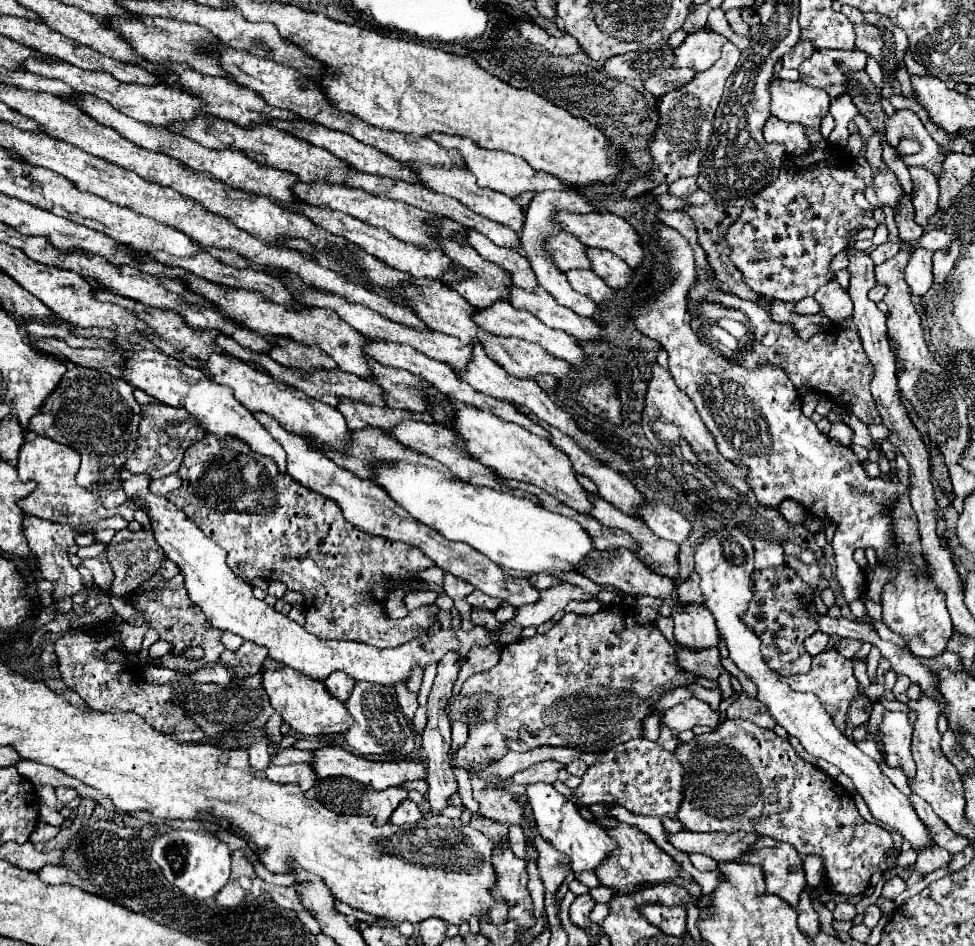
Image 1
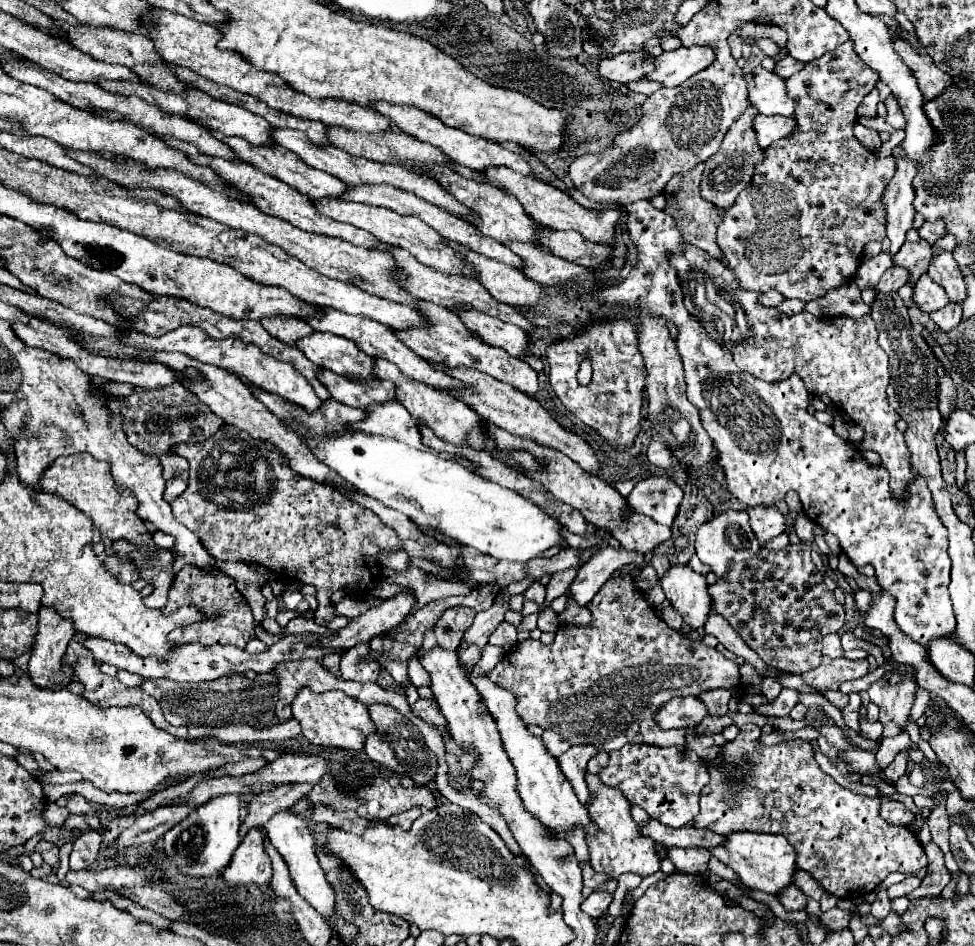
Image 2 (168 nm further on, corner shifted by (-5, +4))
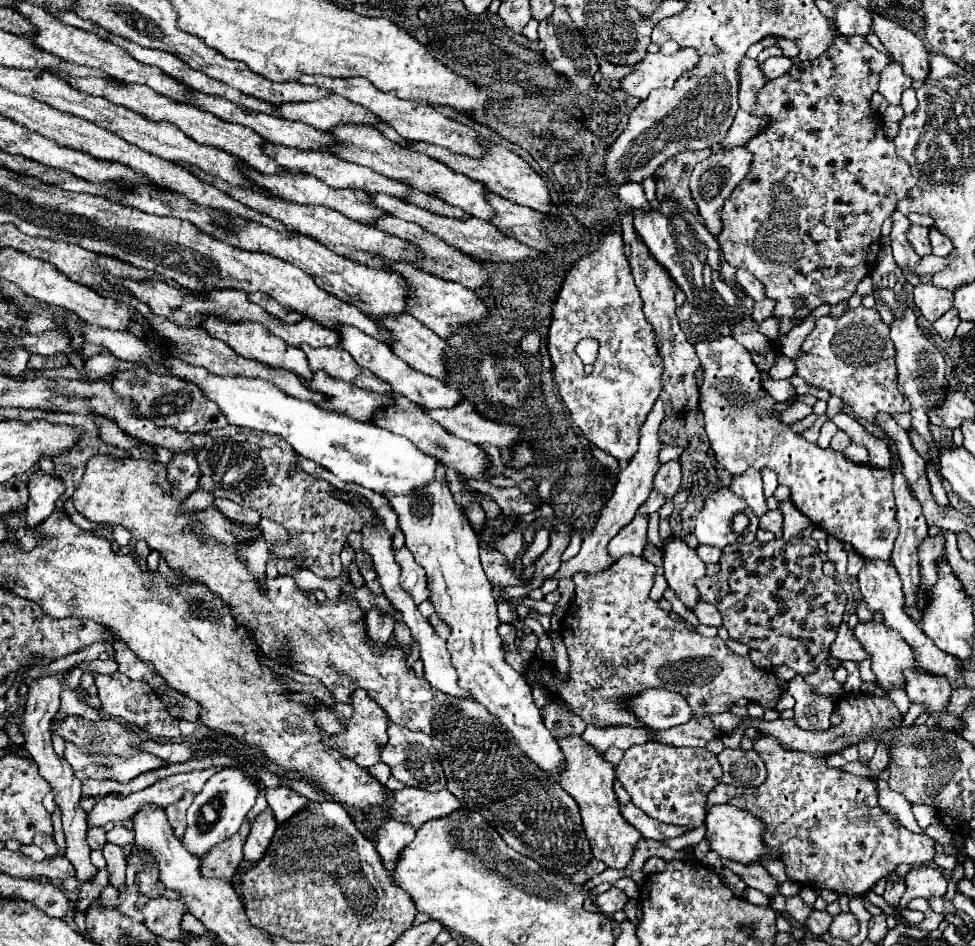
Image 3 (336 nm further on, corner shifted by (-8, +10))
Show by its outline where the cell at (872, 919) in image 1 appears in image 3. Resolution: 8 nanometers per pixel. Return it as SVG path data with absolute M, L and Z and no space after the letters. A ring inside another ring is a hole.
M887 883L887 889L883 893L885 901L891 905L891 907L897 907L899 905L899 899L903 895L903 889L905 889L905 883Z

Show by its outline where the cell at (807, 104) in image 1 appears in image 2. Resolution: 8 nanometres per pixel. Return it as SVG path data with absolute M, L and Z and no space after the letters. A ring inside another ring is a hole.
M762 67L752 71L754 87L748 91L748 101L760 115L792 117L796 101L786 93L786 81Z

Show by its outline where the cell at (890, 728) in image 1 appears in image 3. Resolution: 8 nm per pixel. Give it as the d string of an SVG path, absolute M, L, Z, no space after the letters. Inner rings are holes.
M859 623L855 627L855 637L863 645L863 649L871 655L873 673L877 683L885 689L905 689L905 671L915 669L915 657L907 643L887 629L883 623Z

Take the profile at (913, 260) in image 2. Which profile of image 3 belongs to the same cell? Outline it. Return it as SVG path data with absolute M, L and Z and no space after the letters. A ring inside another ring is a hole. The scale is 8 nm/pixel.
M911 225L909 233L907 233L907 241L913 245L913 249L917 251L919 257L931 253L931 245L929 245L929 229L927 229L927 227Z

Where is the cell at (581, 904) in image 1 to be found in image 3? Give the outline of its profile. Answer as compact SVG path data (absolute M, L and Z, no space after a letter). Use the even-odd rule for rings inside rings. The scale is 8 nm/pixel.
M617 887L607 889L605 893L597 895L597 899L595 899L595 905L597 905L599 913L605 913L605 915L611 915L611 913L623 909L625 903L627 903L627 895Z

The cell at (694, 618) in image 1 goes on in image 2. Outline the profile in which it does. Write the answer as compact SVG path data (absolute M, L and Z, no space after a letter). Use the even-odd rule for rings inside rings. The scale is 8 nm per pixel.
M672 565L662 577L662 589L672 607L692 629L704 625L710 613L706 577L694 573L688 565Z

